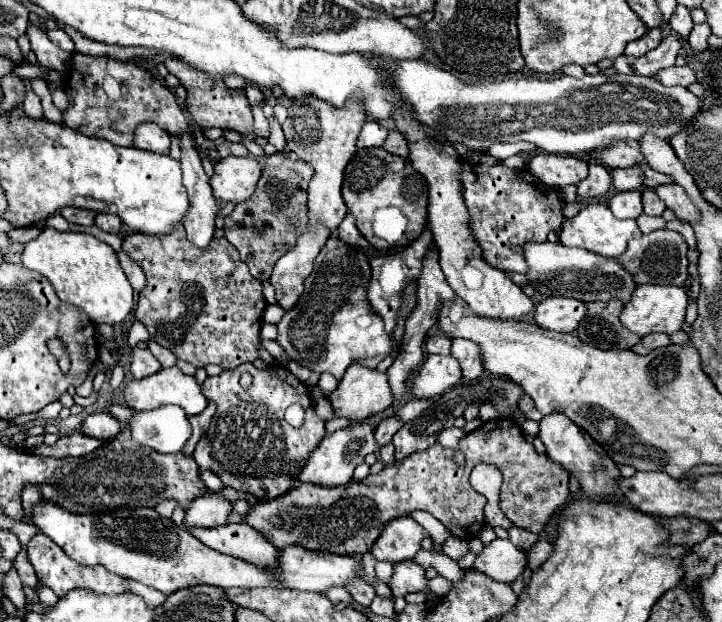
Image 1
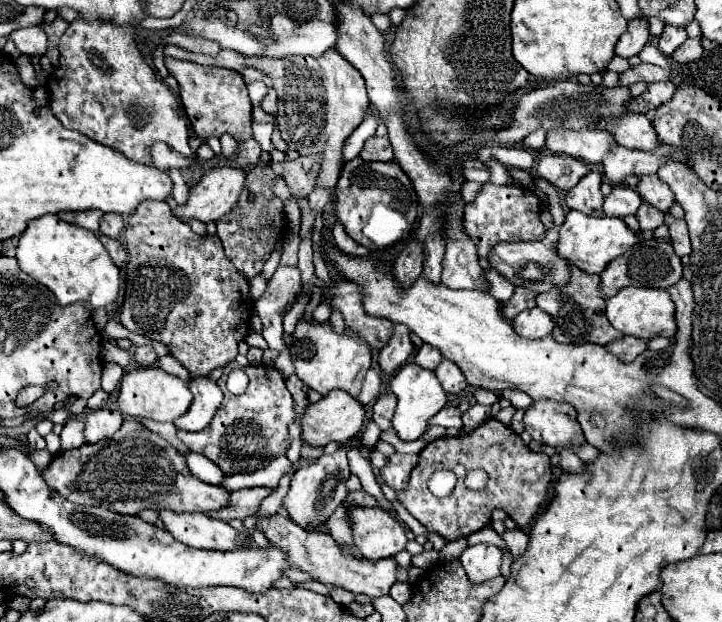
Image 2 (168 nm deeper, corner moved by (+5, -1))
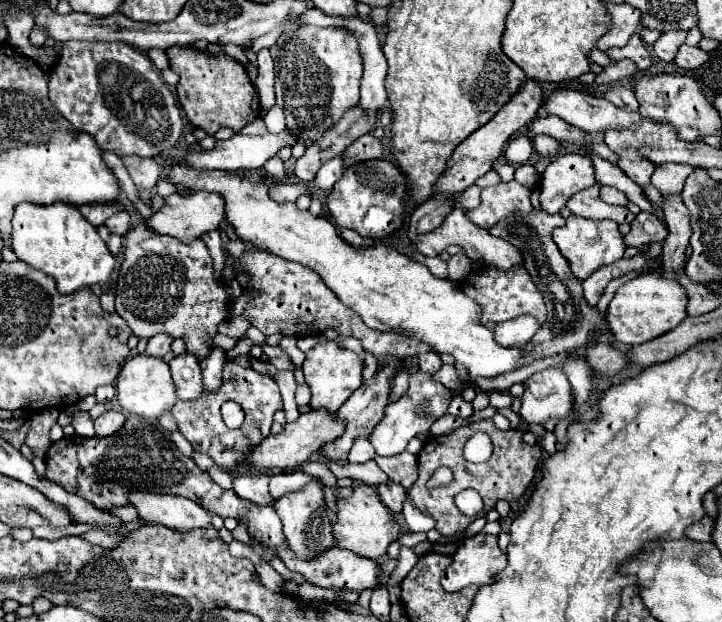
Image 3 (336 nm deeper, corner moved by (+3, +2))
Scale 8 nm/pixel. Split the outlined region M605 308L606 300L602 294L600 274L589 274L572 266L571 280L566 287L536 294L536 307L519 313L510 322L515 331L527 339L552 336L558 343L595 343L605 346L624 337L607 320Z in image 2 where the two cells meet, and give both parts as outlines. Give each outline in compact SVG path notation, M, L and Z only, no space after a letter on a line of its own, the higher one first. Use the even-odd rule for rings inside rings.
M572 266L571 280L566 287L548 293L536 294L536 306L555 320L552 339L558 343L607 345L623 339L623 333L609 323L605 315L606 300L603 298L600 274L589 274Z
M537 306L519 313L510 322L515 331L527 339L552 336L555 328L553 317Z

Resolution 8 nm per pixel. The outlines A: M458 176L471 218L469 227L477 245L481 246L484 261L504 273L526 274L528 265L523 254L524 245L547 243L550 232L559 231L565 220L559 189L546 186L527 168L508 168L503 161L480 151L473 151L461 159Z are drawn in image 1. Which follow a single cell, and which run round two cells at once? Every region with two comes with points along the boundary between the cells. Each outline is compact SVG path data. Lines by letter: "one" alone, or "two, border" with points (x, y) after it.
A: one

